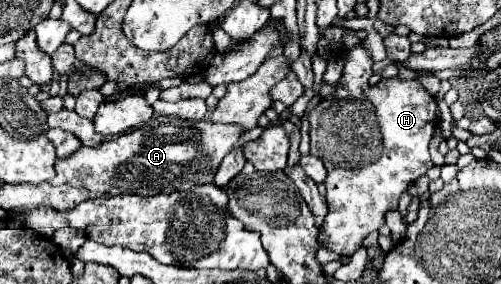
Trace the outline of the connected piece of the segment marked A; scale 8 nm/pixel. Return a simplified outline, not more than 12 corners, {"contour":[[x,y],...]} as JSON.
{"contour":[[155,114],[49,184],[155,196],[211,184],[241,126]]}

